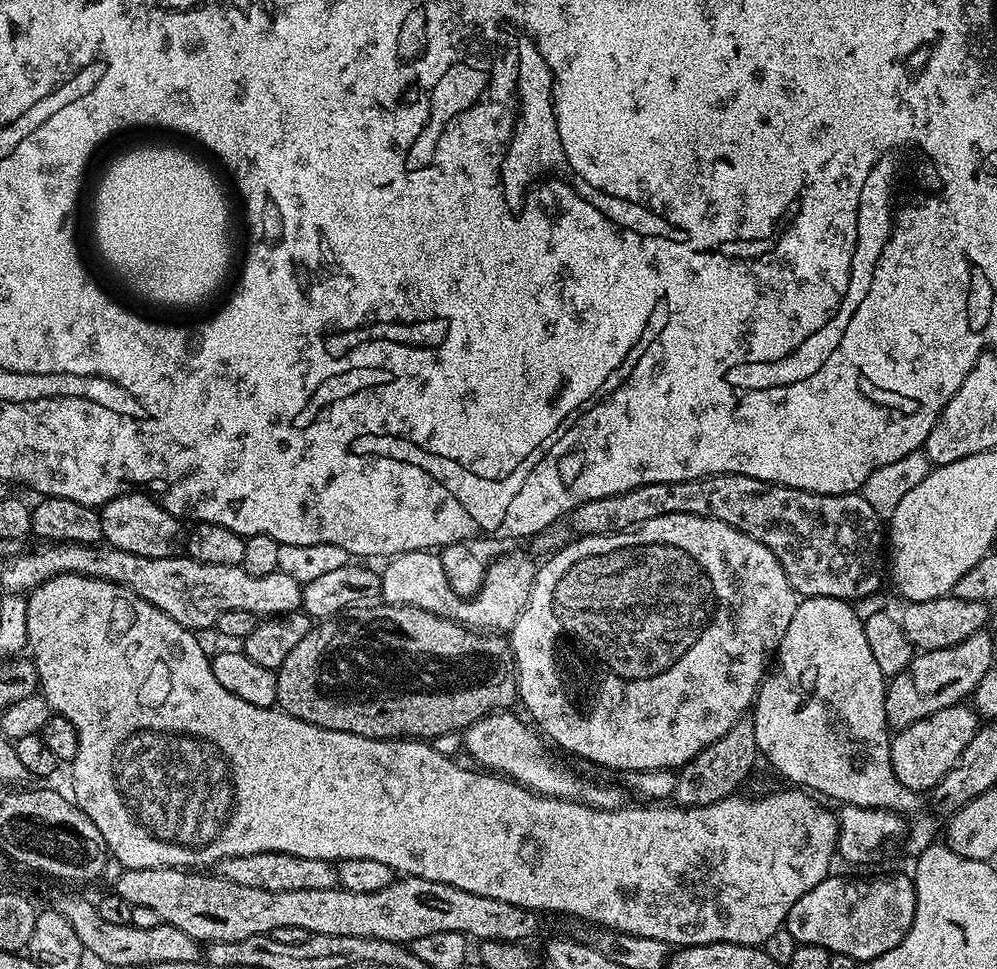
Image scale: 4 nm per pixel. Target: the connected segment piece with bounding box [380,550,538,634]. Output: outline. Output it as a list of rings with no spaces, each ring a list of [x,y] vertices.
[[[435,551],[426,552],[403,552],[391,557],[388,564],[380,572],[380,596],[385,604],[405,604],[426,610],[430,614],[438,614],[444,620],[455,620],[465,628],[473,630],[495,630],[500,634],[511,633],[516,625],[516,619],[522,614],[526,602],[532,593],[532,587],[536,581],[538,564],[531,560],[524,552],[512,552],[509,556],[500,556],[493,564],[489,563],[484,570],[484,581],[479,592],[474,596],[462,597],[454,594],[450,582],[445,579],[440,570],[440,557]]]

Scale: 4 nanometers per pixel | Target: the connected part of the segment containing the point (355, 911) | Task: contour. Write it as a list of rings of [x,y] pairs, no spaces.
[[[125,868],[114,884],[115,895],[126,898],[133,908],[147,906],[155,910],[161,922],[178,926],[190,938],[217,944],[218,942],[238,942],[242,938],[254,938],[271,934],[280,926],[298,926],[317,936],[318,934],[350,934],[350,938],[382,938],[395,944],[411,945],[413,940],[426,938],[426,934],[460,932],[473,941],[507,940],[528,942],[539,930],[537,913],[498,898],[486,898],[482,894],[470,894],[470,890],[458,890],[442,882],[434,882],[417,876],[401,875],[393,879],[389,888],[374,890],[370,894],[358,894],[339,886],[326,890],[253,890],[251,886],[237,886],[218,874],[203,876],[200,870],[182,868]]]

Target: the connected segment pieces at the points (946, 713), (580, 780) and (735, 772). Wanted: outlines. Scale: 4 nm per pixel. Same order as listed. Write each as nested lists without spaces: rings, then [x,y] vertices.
[[[964,702],[938,710],[899,729],[891,737],[892,766],[898,782],[904,789],[921,794],[935,788],[938,781],[958,763],[962,750],[970,746],[970,738],[974,738],[977,730],[978,713],[975,707]]]
[[[512,710],[494,712],[471,724],[463,733],[463,751],[468,751],[480,763],[477,765],[481,769],[513,780],[538,796],[575,800],[578,804],[588,804],[592,808],[606,810],[614,810],[625,803],[625,793],[619,787],[616,789],[608,784],[595,784],[594,781],[556,764],[548,756],[549,745],[542,739],[541,733],[531,723],[523,724],[514,713]]]
[[[745,718],[734,722],[718,742],[703,748],[694,759],[677,771],[673,801],[680,806],[697,808],[710,806],[722,798],[741,791],[740,783],[752,772],[758,759],[755,742],[755,722]]]

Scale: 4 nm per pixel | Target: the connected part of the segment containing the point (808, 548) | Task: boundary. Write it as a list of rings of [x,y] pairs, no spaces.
[[[718,474],[703,476],[697,480],[686,482],[654,482],[646,486],[638,486],[629,492],[617,496],[607,496],[579,504],[570,514],[572,528],[577,537],[606,536],[614,532],[635,530],[650,518],[662,518],[666,514],[694,514],[709,516],[715,520],[734,526],[734,530],[742,530],[750,538],[762,542],[766,550],[778,558],[782,570],[786,570],[786,578],[790,586],[801,597],[821,596],[855,602],[866,596],[876,596],[880,588],[880,551],[886,548],[886,532],[880,524],[882,518],[866,502],[860,492],[846,494],[818,494],[797,488],[787,488],[784,484],[771,484],[758,478],[750,478],[742,474]]]

